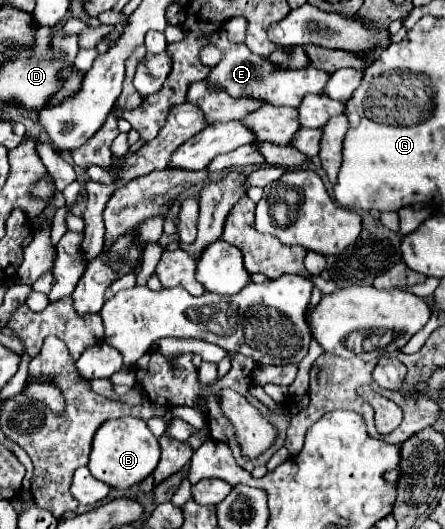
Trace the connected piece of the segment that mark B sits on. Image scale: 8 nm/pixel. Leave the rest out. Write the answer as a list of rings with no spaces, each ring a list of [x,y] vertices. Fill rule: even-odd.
[[[121,417],[105,421],[93,437],[89,471],[95,479],[109,483],[115,489],[127,489],[135,483],[141,483],[157,467],[157,463],[159,463],[159,443],[143,419]]]

